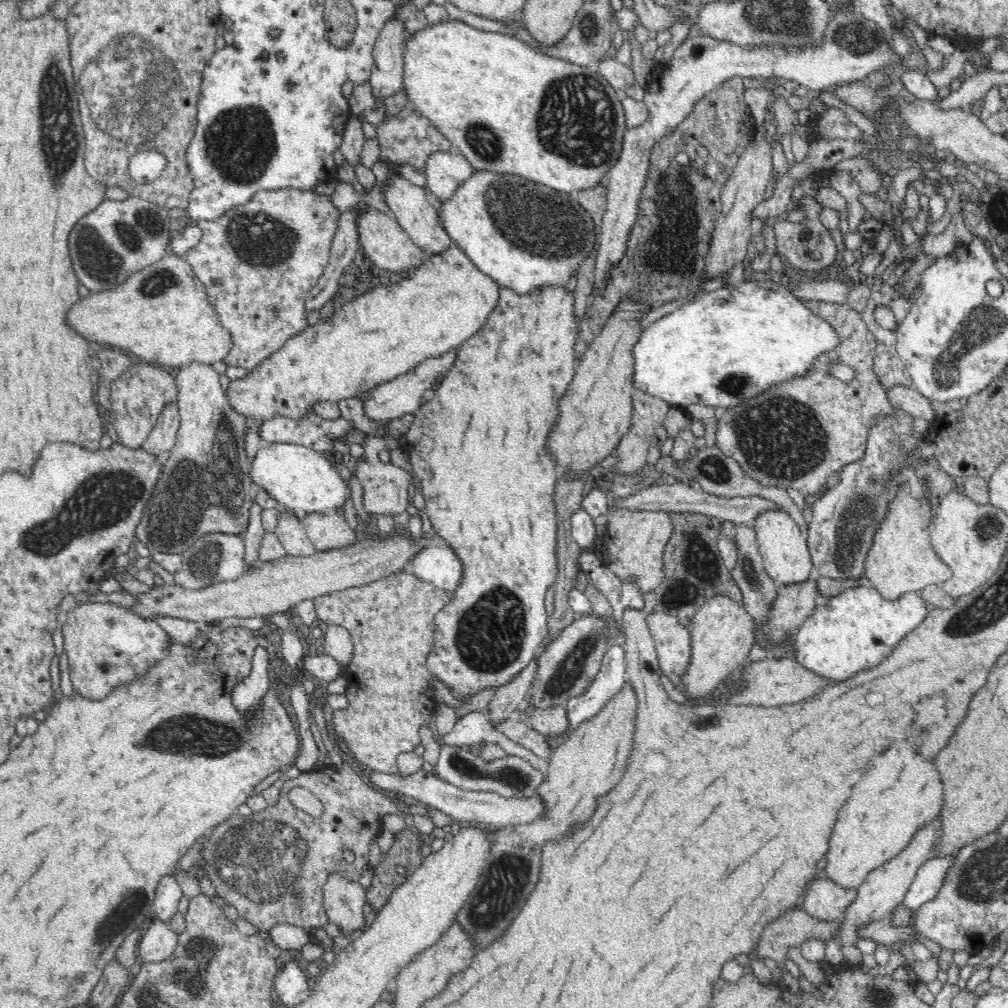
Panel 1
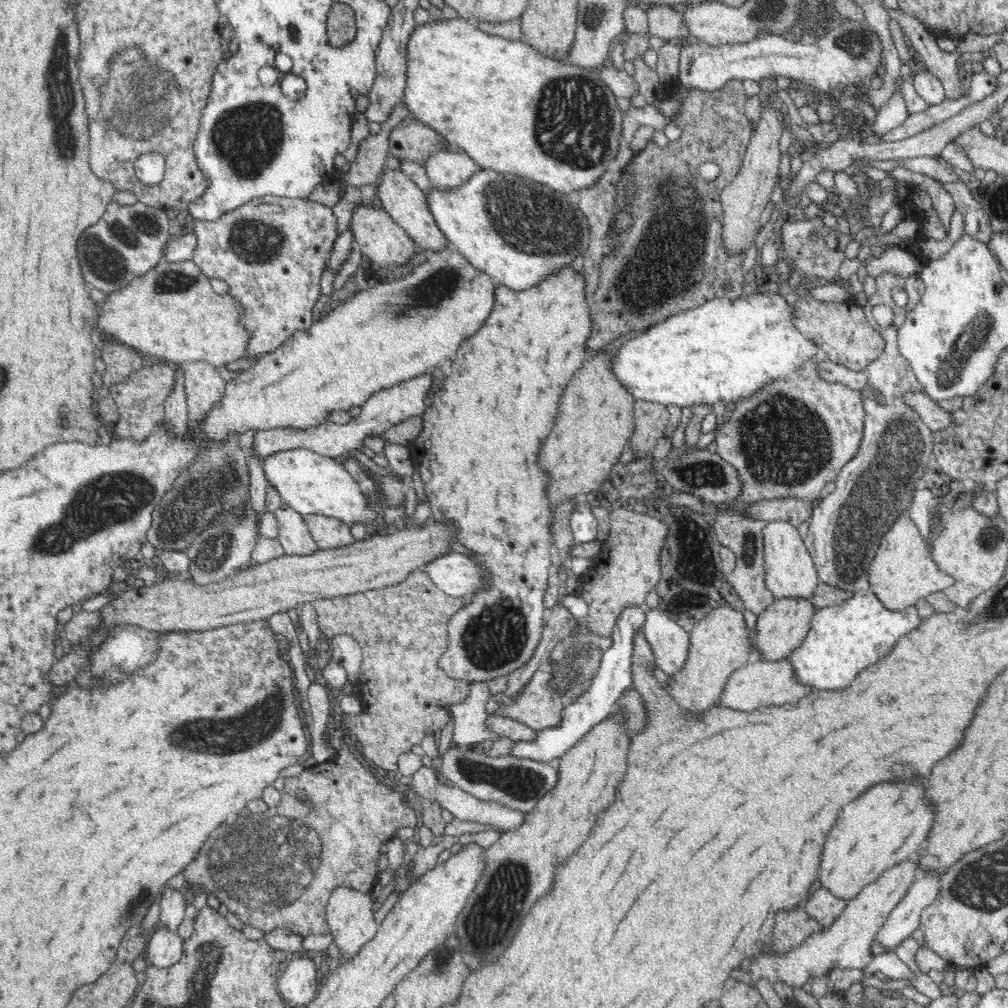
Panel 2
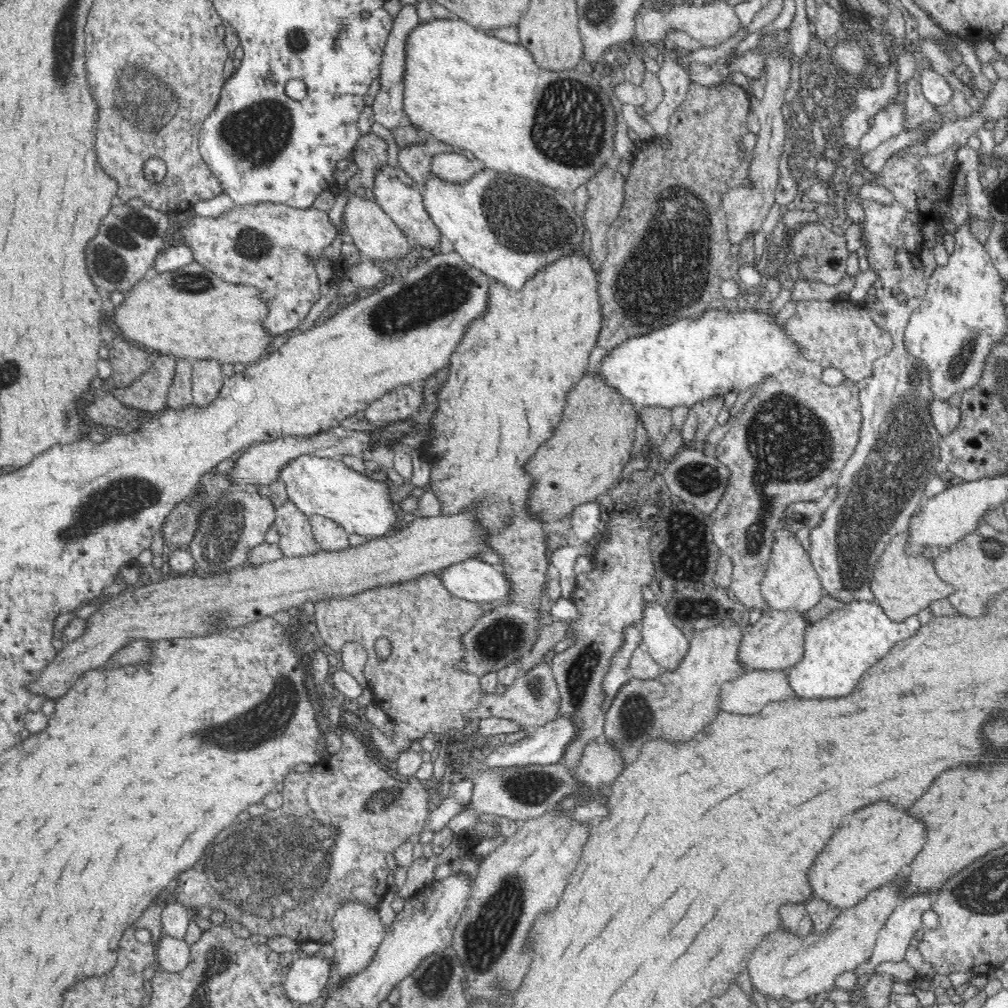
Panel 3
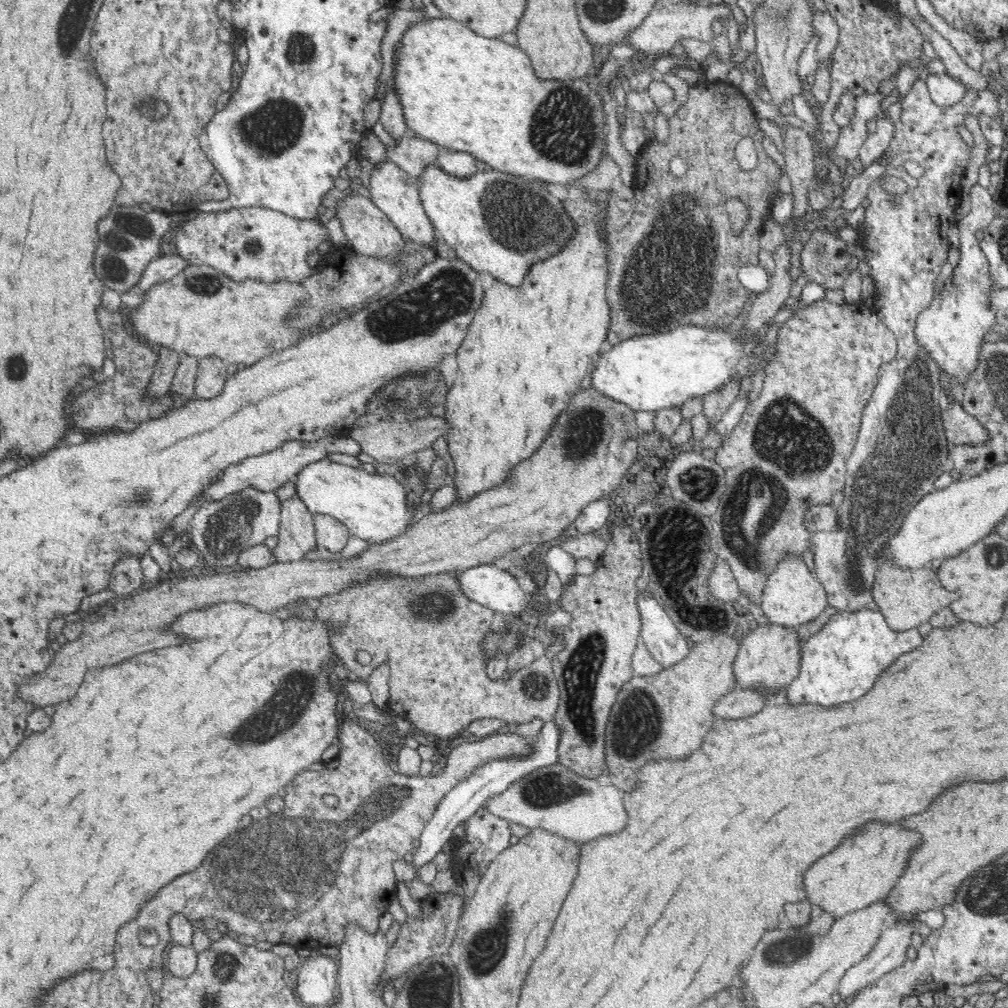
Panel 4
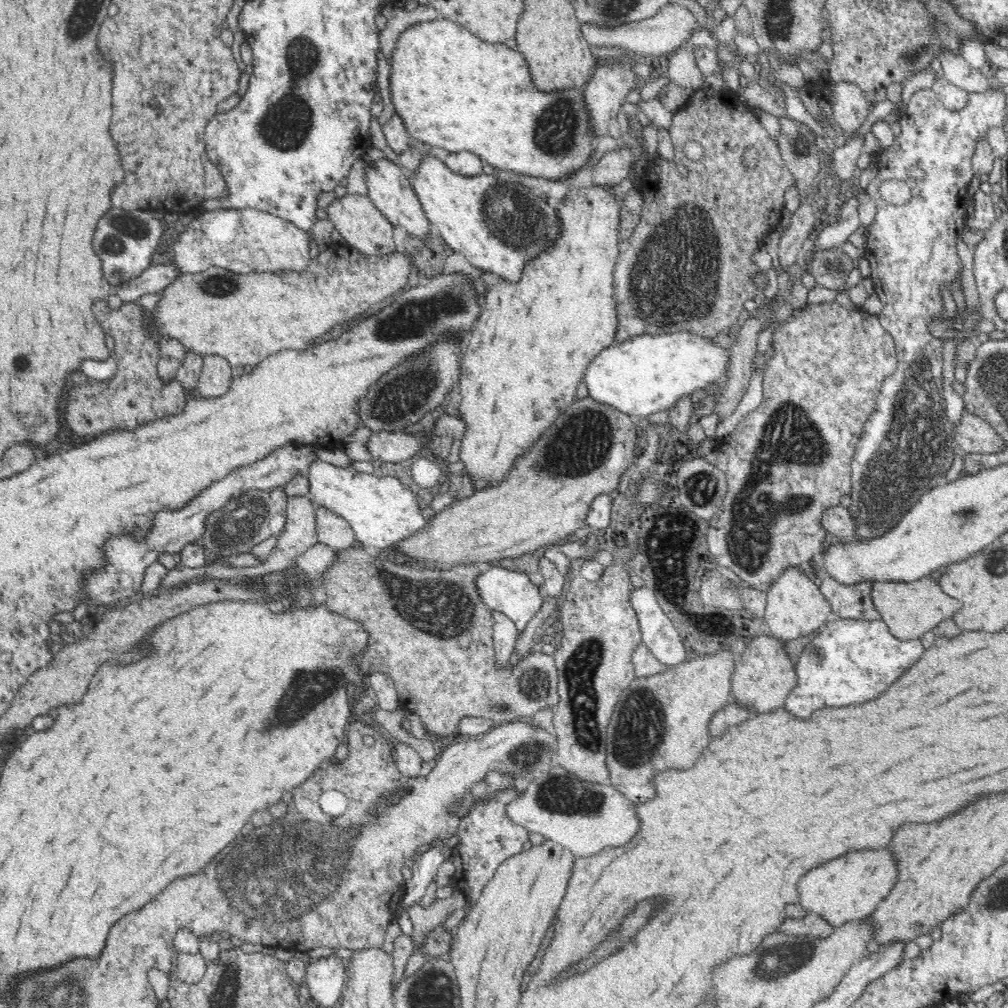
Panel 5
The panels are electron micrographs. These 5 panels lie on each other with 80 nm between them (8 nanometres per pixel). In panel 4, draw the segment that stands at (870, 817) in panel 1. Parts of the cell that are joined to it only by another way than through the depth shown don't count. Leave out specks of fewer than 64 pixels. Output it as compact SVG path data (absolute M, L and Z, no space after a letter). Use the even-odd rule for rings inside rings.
M880 822L870 824L860 836L848 838L832 854L826 854L814 862L804 874L806 897L811 902L831 914L835 920L848 912L868 908L872 902L887 898L892 888L904 874L908 854L920 844L916 832L904 830L902 826L882 826Z

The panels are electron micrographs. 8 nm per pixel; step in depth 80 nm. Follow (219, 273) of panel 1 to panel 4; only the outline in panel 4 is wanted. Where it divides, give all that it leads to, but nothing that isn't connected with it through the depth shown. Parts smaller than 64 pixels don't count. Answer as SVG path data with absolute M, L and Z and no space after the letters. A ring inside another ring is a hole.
M260 206L225 210L224 212L194 212L174 231L176 252L191 266L211 266L236 281L302 282L313 269L308 256L327 238L328 229L318 222L319 216L300 220Z

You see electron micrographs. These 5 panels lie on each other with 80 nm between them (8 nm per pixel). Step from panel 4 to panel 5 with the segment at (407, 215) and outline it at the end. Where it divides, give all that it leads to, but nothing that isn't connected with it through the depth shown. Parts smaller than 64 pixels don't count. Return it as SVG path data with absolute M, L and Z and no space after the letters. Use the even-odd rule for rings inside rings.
M378 159L373 164L365 168L365 181L367 186L367 195L375 204L375 207L393 224L394 227L400 227L407 236L416 236L420 240L428 236L430 230L430 221L427 219L423 206L413 189L410 178L406 177L400 166L394 164L390 159Z

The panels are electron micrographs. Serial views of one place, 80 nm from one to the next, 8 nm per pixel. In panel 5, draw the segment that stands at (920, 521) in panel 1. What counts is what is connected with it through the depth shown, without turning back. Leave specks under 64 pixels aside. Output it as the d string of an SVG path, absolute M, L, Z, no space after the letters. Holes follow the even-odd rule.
M932 576L914 582L876 580L871 586L871 599L891 634L901 641L919 640L926 632L932 632L942 620L953 618L960 610L960 603L948 596L941 589L938 579Z

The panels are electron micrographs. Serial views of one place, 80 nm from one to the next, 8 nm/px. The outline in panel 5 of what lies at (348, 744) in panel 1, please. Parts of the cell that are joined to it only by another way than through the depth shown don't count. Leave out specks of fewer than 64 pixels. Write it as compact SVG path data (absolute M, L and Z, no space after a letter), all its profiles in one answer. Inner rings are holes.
M364 547L335 551L336 560L323 573L327 594L325 605L331 612L360 621L364 626L372 638L372 648L366 656L358 658L358 666L364 670L360 674L389 674L398 691L401 708L420 716L428 736L442 743L450 741L457 737L459 722L464 717L482 717L499 727L515 720L526 721L547 706L555 708L561 689L560 673L553 664L553 656L533 652L519 659L516 665L508 662L500 667L496 663L494 619L476 587L482 565L462 564L448 570L422 569L420 565L406 565L378 557L373 550Z

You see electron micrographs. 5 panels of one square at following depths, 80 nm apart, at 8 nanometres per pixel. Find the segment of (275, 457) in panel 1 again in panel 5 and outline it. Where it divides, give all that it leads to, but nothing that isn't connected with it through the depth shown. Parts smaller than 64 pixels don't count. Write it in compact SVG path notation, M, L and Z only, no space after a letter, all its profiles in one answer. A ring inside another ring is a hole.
M320 460L312 462L308 481L309 498L315 508L326 507L336 515L344 517L356 533L356 538L370 550L387 552L396 542L410 538L422 530L429 516L420 509L414 494L396 477L383 476L380 473L358 473L356 468L338 468Z

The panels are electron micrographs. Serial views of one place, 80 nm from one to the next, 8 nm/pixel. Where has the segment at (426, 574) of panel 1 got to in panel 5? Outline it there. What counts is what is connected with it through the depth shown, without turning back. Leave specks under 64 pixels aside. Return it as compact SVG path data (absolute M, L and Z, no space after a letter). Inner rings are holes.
M497 563L489 564L483 566L480 574L478 574L476 587L478 587L478 593L480 593L480 597L488 609L502 612L508 619L515 622L518 628L522 628L538 614L545 599L540 593L540 588L530 581L530 576L530 574L505 569Z

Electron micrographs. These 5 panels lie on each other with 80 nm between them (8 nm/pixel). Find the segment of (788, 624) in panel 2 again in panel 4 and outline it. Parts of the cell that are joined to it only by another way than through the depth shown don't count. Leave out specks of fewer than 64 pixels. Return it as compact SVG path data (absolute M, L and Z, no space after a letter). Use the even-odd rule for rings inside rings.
M777 624L759 625L741 632L739 651L733 669L736 683L741 688L767 688L769 692L784 690L798 676L801 647L796 628Z

